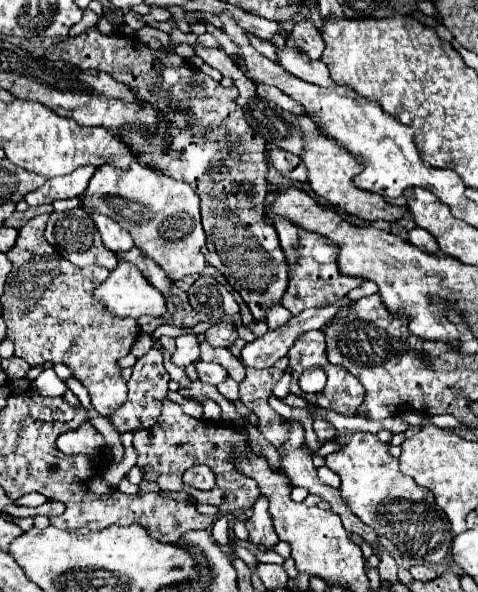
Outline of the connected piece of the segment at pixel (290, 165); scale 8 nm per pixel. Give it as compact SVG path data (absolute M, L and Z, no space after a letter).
M271 149L269 151L269 161L271 165L281 171L283 177L293 179L293 181L307 181L307 171L305 165L301 163L301 159L289 151L283 149Z

